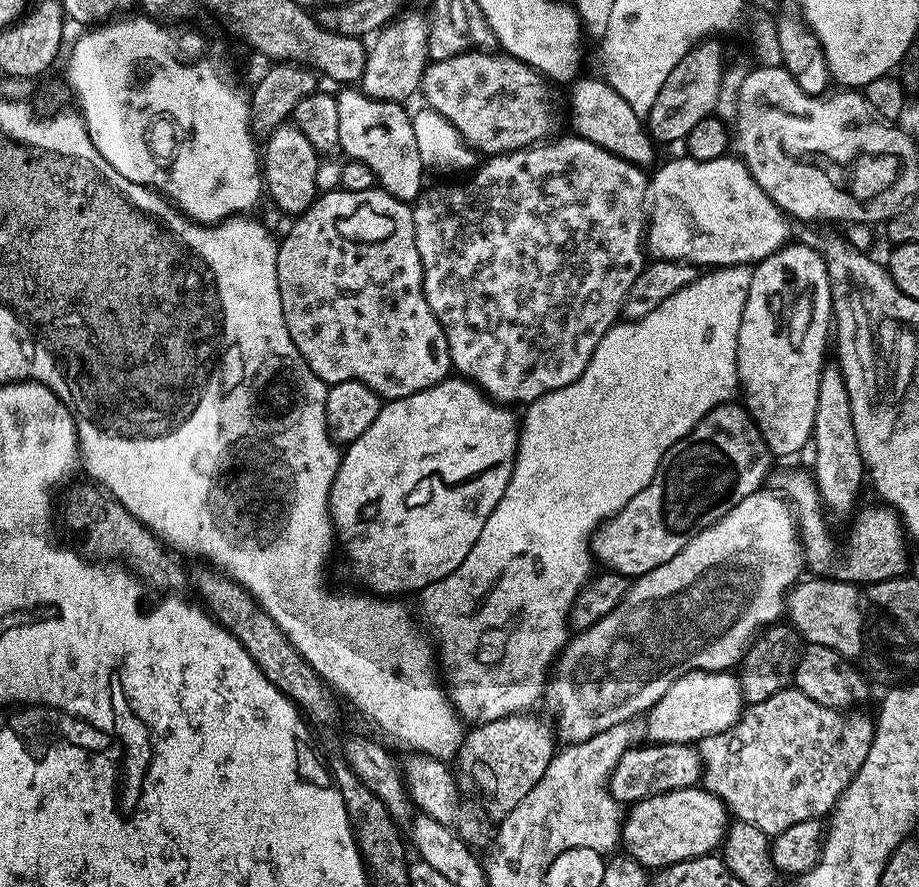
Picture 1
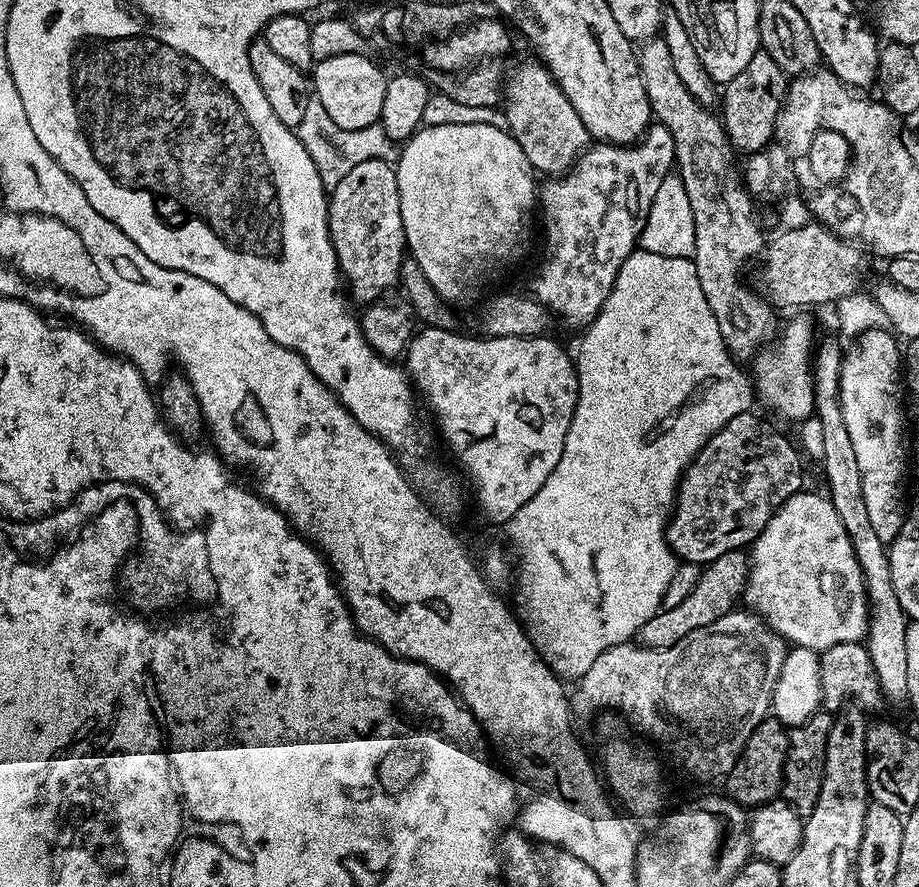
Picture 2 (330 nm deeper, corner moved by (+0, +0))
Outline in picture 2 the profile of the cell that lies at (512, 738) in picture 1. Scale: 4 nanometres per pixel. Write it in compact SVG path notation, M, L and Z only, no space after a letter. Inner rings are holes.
M741 550L722 554L722 558L714 558L703 565L698 584L694 586L690 594L678 606L670 609L661 608L642 626L638 633L638 640L646 648L669 648L686 634L694 634L694 630L702 630L702 626L710 626L710 622L718 622L726 613L733 611L741 603L744 595L744 587L748 581L748 566L750 556L747 551Z

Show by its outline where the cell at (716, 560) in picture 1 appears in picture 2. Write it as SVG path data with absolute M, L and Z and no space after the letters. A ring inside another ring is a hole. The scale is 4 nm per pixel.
M808 491L795 492L772 515L762 534L752 541L742 604L747 611L755 612L789 645L809 648L819 654L830 646L838 646L838 642L860 642L867 637L868 595L858 558L854 558L854 546L850 546L850 538L838 519L838 510L834 510L827 495L820 493L819 496Z

